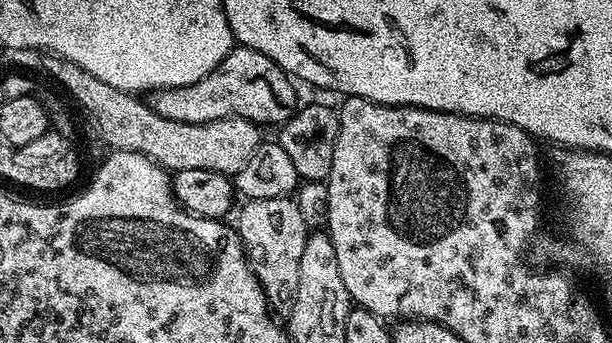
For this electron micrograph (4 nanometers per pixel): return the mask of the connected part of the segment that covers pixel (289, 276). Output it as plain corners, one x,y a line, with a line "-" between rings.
290,196
246,200
243,205
236,212
236,231
242,239
246,261
250,263
254,276
260,282
267,301
275,309
285,309
293,301
296,286
300,282
300,258
306,245
307,224
296,200

